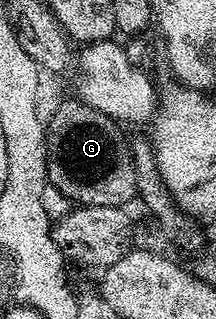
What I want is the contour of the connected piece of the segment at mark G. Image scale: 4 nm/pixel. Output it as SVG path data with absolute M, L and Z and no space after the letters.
M72 96L65 102L60 102L56 106L56 111L46 118L46 133L44 135L44 153L48 156L48 182L54 188L58 188L58 192L62 192L62 196L68 198L69 203L76 206L118 206L127 207L131 198L137 197L136 193L136 173L134 172L134 156L132 155L132 147L130 145L129 135L124 135L121 123L115 122L110 116L106 116L102 112L98 112L94 108L90 108L90 104L80 101L79 97Z

